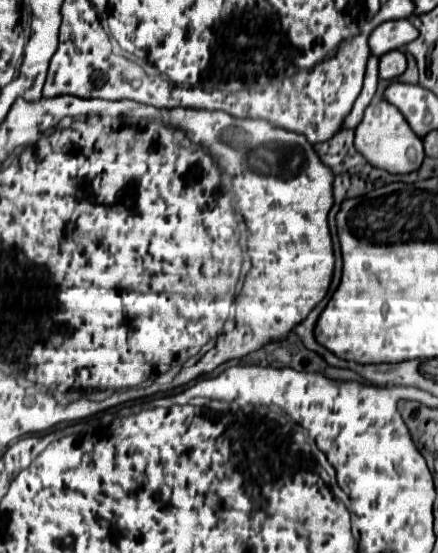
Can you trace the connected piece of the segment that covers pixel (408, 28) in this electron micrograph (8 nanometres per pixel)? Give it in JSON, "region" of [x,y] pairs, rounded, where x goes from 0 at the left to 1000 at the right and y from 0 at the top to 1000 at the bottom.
{"region":[[[932,34],[881,38],[854,52],[845,63],[845,92],[858,103],[872,103],[886,92],[922,89],[936,74],[954,67],[954,52]]]}

